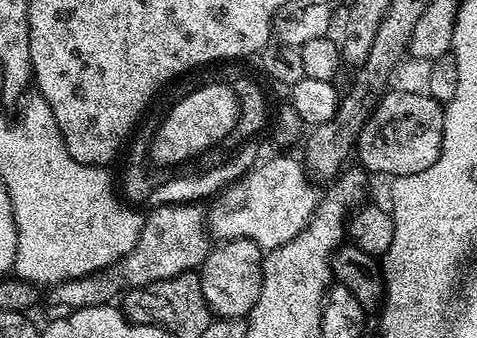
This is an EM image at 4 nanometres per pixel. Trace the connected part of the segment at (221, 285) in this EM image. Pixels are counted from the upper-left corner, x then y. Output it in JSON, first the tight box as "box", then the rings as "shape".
{"box":[198,239,264,319],"shape":[[[249,239],[221,241],[209,249],[198,273],[202,296],[206,296],[206,304],[213,315],[221,319],[243,319],[254,308],[258,292],[262,292],[264,254],[260,246]]]}

